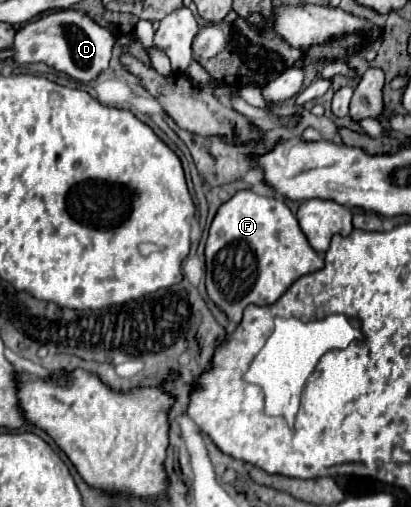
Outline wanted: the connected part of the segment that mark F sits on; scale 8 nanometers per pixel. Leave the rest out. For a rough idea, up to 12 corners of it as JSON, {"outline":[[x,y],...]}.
{"outline":[[287,204],[217,210],[207,294],[235,324],[325,266]]}

